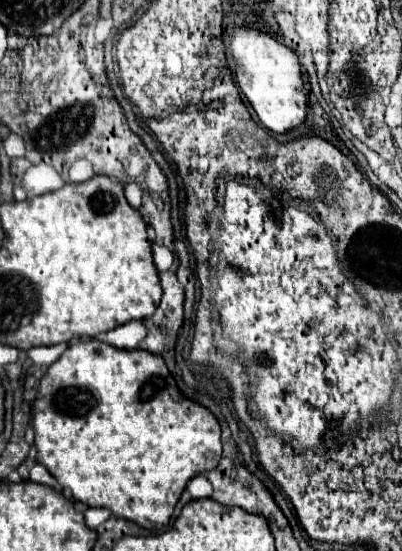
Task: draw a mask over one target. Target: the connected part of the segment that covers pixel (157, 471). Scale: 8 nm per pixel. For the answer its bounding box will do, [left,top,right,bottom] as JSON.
[32,339,222,531]

